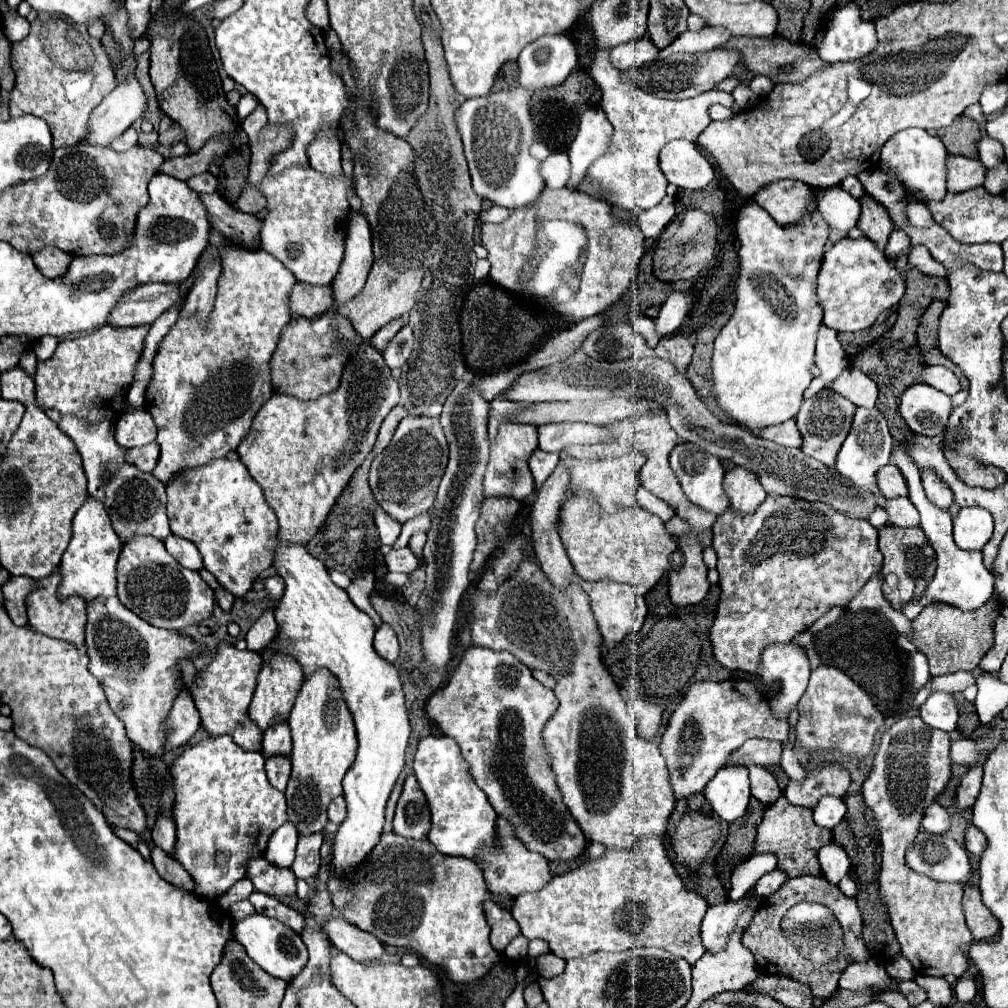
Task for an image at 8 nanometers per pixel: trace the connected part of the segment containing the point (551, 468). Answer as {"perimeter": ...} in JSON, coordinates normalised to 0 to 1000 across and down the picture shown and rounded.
{"perimeter":[[[539,446],[529,448],[529,452],[525,454],[525,464],[529,468],[533,484],[537,484],[539,478],[551,468],[553,460],[555,460],[555,450],[545,450],[545,448],[539,448]]]}

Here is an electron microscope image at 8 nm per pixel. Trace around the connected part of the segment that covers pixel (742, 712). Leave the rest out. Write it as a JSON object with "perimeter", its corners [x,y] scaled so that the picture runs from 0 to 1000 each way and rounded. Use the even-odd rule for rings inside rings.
{"perimeter":[[[741,675],[689,677],[668,704],[658,726],[654,744],[666,766],[670,792],[697,786],[701,776],[719,760],[723,748],[743,732],[763,732],[777,736],[783,730],[781,714],[767,710],[763,694]]]}

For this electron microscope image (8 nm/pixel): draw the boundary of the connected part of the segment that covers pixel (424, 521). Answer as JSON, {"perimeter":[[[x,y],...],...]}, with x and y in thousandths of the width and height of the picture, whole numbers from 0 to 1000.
{"perimeter":[[[424,508],[418,510],[418,512],[414,512],[408,518],[404,518],[404,520],[400,520],[400,526],[398,526],[398,532],[394,534],[394,538],[390,540],[390,544],[400,544],[400,542],[404,542],[404,538],[406,538],[406,534],[408,534],[408,530],[410,528],[422,528],[426,527],[428,522],[428,509]]]}

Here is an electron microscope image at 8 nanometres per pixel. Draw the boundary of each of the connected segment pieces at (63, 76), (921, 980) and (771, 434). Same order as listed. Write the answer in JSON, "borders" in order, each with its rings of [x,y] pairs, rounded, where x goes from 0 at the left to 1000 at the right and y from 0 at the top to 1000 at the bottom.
{"borders":[[[[37,12],[37,18],[31,22],[31,32],[27,38],[13,44],[11,63],[15,69],[15,89],[9,97],[11,115],[35,113],[49,121],[53,133],[53,147],[59,145],[74,145],[86,137],[86,123],[92,107],[114,87],[114,71],[110,60],[100,44],[100,40],[88,36],[82,24],[74,24],[74,20],[66,20],[64,16],[51,16],[45,12]]],[[[910,968],[908,974],[912,978],[916,978],[922,986],[922,992],[930,998],[939,998],[943,994],[943,978],[938,974],[938,972],[928,972],[928,970],[922,970],[922,968]]],[[[781,417],[777,421],[755,425],[753,429],[747,429],[747,431],[757,435],[757,437],[767,437],[775,442],[783,442],[783,444],[793,444],[795,442],[795,431],[789,423],[789,417]]]]}

